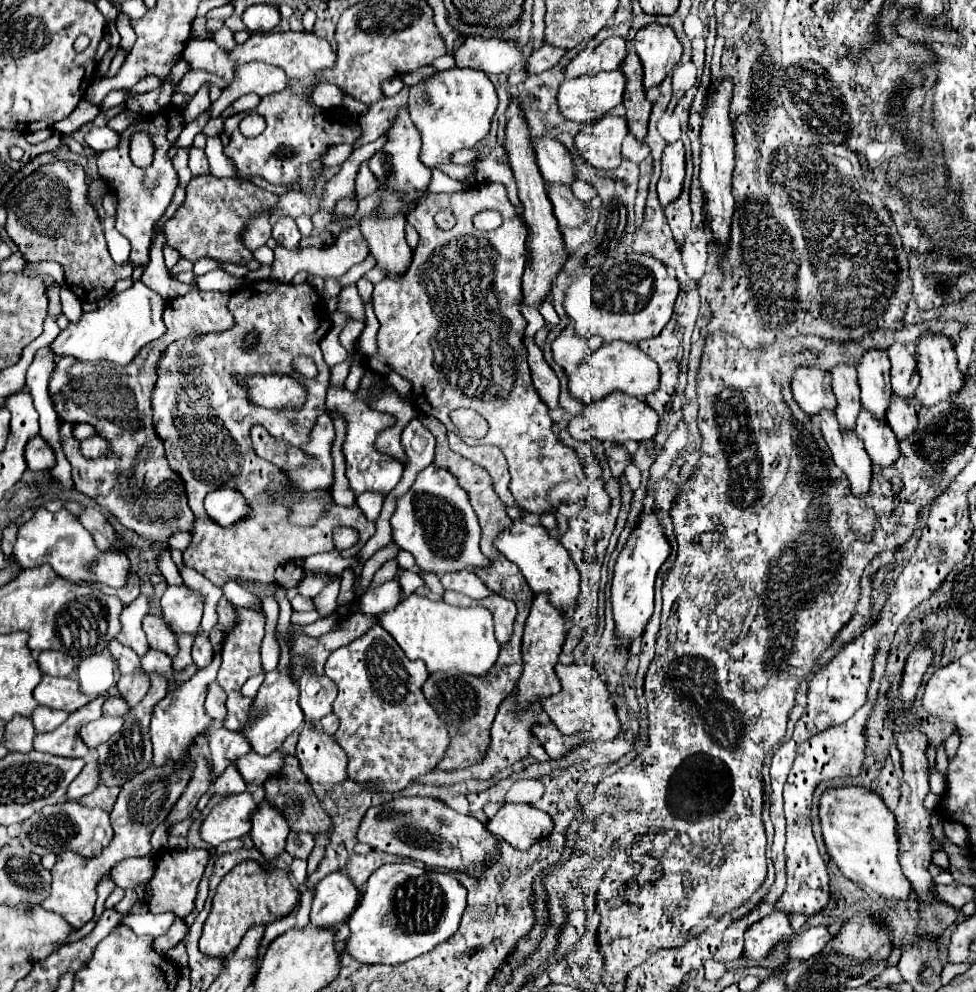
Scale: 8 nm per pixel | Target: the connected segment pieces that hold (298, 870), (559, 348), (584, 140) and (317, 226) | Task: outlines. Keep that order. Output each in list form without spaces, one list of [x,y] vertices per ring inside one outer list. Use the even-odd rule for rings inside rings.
[[[294,859],[292,865],[290,865],[290,871],[292,871],[292,877],[296,883],[304,883],[306,881],[306,861],[302,859]]]
[[[558,335],[552,343],[554,361],[560,367],[564,367],[568,375],[572,375],[578,369],[578,365],[584,361],[584,357],[600,349],[602,343],[604,341],[596,335],[590,339],[582,339],[578,335]]]
[[[606,115],[592,125],[584,125],[574,145],[582,159],[596,169],[616,169],[622,161],[620,149],[622,141],[628,135],[628,121],[626,117]]]
[[[380,137],[374,143],[366,143],[358,149],[354,149],[350,159],[346,159],[346,163],[340,167],[340,171],[326,183],[324,195],[320,197],[320,211],[312,217],[314,231],[312,231],[311,236],[318,235],[332,221],[330,211],[336,205],[336,201],[354,195],[354,177],[356,177],[358,165],[362,161],[366,161],[372,153],[376,153],[376,149],[382,149],[384,143],[386,143],[386,137]]]

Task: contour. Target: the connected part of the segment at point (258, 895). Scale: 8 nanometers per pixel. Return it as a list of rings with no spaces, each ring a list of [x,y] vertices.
[[[244,861],[226,873],[216,889],[212,909],[200,937],[200,951],[206,957],[224,959],[232,955],[246,929],[252,925],[270,925],[292,913],[296,905],[298,889],[290,883],[290,875],[284,871],[266,871],[256,861]]]

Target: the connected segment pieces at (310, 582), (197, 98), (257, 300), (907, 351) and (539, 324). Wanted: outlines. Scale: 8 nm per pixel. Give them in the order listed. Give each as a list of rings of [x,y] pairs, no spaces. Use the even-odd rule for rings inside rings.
[[[306,575],[306,577],[298,583],[298,591],[300,591],[300,595],[304,595],[304,597],[314,597],[316,593],[322,591],[322,587],[328,583],[328,579],[330,579],[330,575],[326,575],[326,577]]]
[[[204,83],[199,91],[194,95],[192,100],[182,110],[186,123],[194,120],[201,112],[207,109],[211,105],[209,98],[209,87],[207,83]]]
[[[258,281],[258,283],[248,283],[248,285],[246,285],[246,287],[244,287],[244,289],[240,289],[240,291],[236,291],[236,293],[232,293],[232,297],[230,297],[230,309],[232,309],[232,315],[234,315],[234,319],[236,319],[236,327],[234,327],[234,329],[230,329],[230,331],[224,331],[224,333],[218,333],[218,335],[208,335],[208,337],[200,337],[200,339],[184,339],[184,341],[176,341],[176,343],[172,343],[172,345],[170,345],[170,347],[168,347],[168,349],[166,349],[166,351],[164,351],[164,357],[162,357],[162,359],[160,359],[160,363],[158,363],[158,381],[156,381],[156,389],[154,389],[154,393],[152,393],[152,409],[154,409],[154,427],[156,427],[156,431],[158,431],[158,435],[160,435],[160,439],[162,439],[162,441],[164,441],[164,447],[166,447],[166,457],[168,457],[168,461],[170,461],[170,465],[172,465],[172,469],[176,469],[176,471],[178,471],[178,473],[182,473],[182,477],[184,477],[184,485],[186,485],[186,493],[188,493],[188,505],[190,505],[190,509],[192,509],[192,511],[194,511],[194,517],[196,517],[196,521],[194,521],[194,531],[192,531],[192,543],[190,543],[190,547],[188,547],[188,549],[186,549],[186,551],[184,551],[184,565],[186,565],[186,567],[192,567],[192,569],[196,569],[196,571],[198,571],[198,573],[202,573],[202,575],[204,575],[204,577],[208,577],[208,579],[210,579],[210,581],[212,581],[212,583],[214,583],[214,585],[218,585],[218,587],[220,587],[220,585],[222,585],[222,583],[224,583],[224,581],[228,581],[228,579],[232,579],[232,577],[244,577],[244,579],[256,579],[256,581],[260,581],[260,583],[264,583],[264,585],[268,585],[268,583],[270,583],[270,581],[274,581],[274,573],[276,573],[276,569],[278,569],[278,567],[280,567],[280,565],[282,565],[282,563],[286,563],[286,561],[296,561],[296,559],[304,559],[304,557],[310,557],[310,555],[316,555],[316,553],[324,553],[324,551],[332,551],[332,549],[334,549],[334,545],[332,545],[332,529],[334,529],[334,527],[340,527],[340,525],[346,525],[346,527],[354,527],[354,529],[356,529],[356,531],[358,531],[358,533],[360,533],[360,541],[358,541],[358,543],[356,543],[356,545],[354,545],[354,547],[352,547],[352,549],[346,549],[346,551],[342,551],[342,557],[354,557],[354,555],[356,555],[356,553],[358,553],[358,551],[360,551],[360,549],[362,549],[362,547],[364,547],[364,545],[366,545],[366,541],[368,541],[368,539],[370,539],[370,537],[372,537],[372,535],[374,535],[374,523],[372,523],[372,521],[370,521],[370,519],[366,519],[366,517],[364,517],[364,513],[362,513],[362,511],[360,511],[360,507],[358,507],[358,505],[352,505],[352,507],[340,507],[340,505],[338,505],[338,503],[334,503],[334,501],[332,501],[332,505],[330,505],[330,509],[328,509],[328,513],[324,513],[324,515],[322,515],[322,517],[320,517],[320,519],[318,519],[318,521],[316,521],[316,523],[314,523],[314,525],[296,525],[296,523],[290,523],[290,515],[292,515],[292,505],[296,505],[296,503],[300,503],[300,501],[304,501],[304,499],[306,499],[306,497],[308,497],[308,495],[310,495],[310,497],[322,497],[322,493],[320,493],[320,489],[318,489],[318,491],[310,491],[310,493],[308,493],[308,491],[304,491],[304,493],[298,493],[298,491],[292,491],[292,497],[288,497],[288,501],[272,501],[272,495],[274,495],[274,493],[278,493],[278,495],[288,495],[288,487],[290,487],[290,485],[288,485],[288,475],[286,475],[286,473],[284,473],[284,469],[278,469],[278,467],[274,467],[274,465],[272,465],[272,463],[268,463],[268,461],[264,461],[264,459],[258,459],[258,455],[256,455],[256,453],[254,453],[254,449],[252,449],[252,445],[250,445],[250,427],[252,427],[252,425],[255,425],[255,424],[260,424],[260,425],[262,425],[262,426],[264,426],[264,427],[265,427],[265,428],[266,428],[266,429],[268,429],[268,433],[270,433],[270,435],[272,435],[272,437],[276,437],[276,439],[282,439],[282,441],[286,441],[286,443],[288,443],[288,445],[294,445],[294,447],[302,447],[302,445],[306,445],[306,443],[308,443],[308,441],[309,441],[309,433],[310,433],[310,431],[312,431],[312,428],[313,428],[313,426],[314,426],[314,423],[316,423],[316,419],[318,419],[318,415],[322,415],[322,413],[324,413],[324,411],[326,411],[326,405],[324,405],[324,399],[326,399],[326,391],[328,391],[328,379],[330,379],[330,369],[328,369],[328,365],[326,365],[326,363],[322,363],[322,353],[320,353],[320,347],[318,347],[318,343],[320,343],[320,339],[322,339],[322,337],[324,337],[324,333],[328,333],[328,329],[330,329],[330,319],[328,319],[328,313],[326,313],[326,309],[324,309],[324,307],[326,307],[326,305],[324,305],[324,299],[322,299],[322,297],[320,297],[320,295],[318,295],[318,293],[316,293],[316,289],[312,289],[312,285],[308,285],[308,283],[300,283],[300,285],[294,285],[294,283],[276,283],[276,281]],[[248,335],[256,335],[256,337],[258,337],[258,343],[256,343],[256,347],[252,347],[252,349],[244,349],[244,339],[246,339],[246,337],[248,337]],[[302,353],[304,353],[304,355],[310,355],[310,357],[312,357],[312,359],[314,359],[314,361],[316,361],[316,367],[318,367],[318,375],[316,375],[316,377],[314,377],[314,379],[304,379],[304,378],[302,378],[302,377],[300,377],[300,376],[299,376],[299,375],[298,375],[298,373],[296,373],[296,372],[295,372],[295,371],[294,371],[294,369],[292,369],[292,365],[290,365],[290,363],[292,363],[292,359],[294,359],[294,357],[296,357],[296,355],[302,355]],[[250,373],[288,373],[288,375],[291,375],[291,376],[298,376],[298,377],[300,377],[300,378],[298,378],[298,379],[299,379],[299,380],[301,380],[301,381],[302,381],[302,382],[303,382],[303,383],[304,383],[304,385],[305,385],[305,386],[306,386],[306,395],[308,395],[308,397],[306,397],[306,403],[304,403],[304,405],[302,405],[302,407],[298,407],[298,408],[296,408],[296,407],[292,407],[292,408],[290,408],[290,407],[285,407],[285,408],[282,408],[282,409],[267,409],[267,408],[264,408],[264,407],[258,407],[258,405],[254,405],[254,403],[250,403],[250,399],[248,399],[248,391],[246,391],[246,383],[244,383],[244,379],[246,379],[246,377],[248,377],[248,375],[250,375]],[[220,487],[230,487],[230,489],[236,489],[236,491],[240,491],[240,493],[242,493],[242,495],[244,495],[244,497],[246,497],[246,501],[248,501],[248,507],[250,507],[250,511],[248,511],[248,515],[246,515],[246,517],[244,517],[244,519],[240,519],[240,521],[238,521],[238,523],[234,523],[234,525],[232,525],[232,527],[220,527],[220,525],[218,525],[218,523],[216,523],[216,521],[212,521],[212,519],[210,519],[210,517],[208,517],[208,513],[206,513],[206,511],[205,511],[205,510],[204,510],[204,497],[206,497],[206,495],[208,495],[208,493],[210,493],[210,491],[214,491],[214,489],[220,489]]]
[[[894,343],[888,349],[888,357],[892,363],[892,391],[896,397],[904,401],[914,399],[914,391],[920,383],[920,375],[916,369],[916,351],[912,345]]]
[[[522,305],[522,313],[528,321],[528,327],[526,327],[526,335],[536,335],[542,327],[544,327],[544,319],[540,315],[540,311],[536,309],[528,309],[528,305]]]

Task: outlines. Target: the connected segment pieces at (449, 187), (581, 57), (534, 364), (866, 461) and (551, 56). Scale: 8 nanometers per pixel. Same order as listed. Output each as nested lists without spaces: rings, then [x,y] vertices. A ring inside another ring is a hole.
[[[440,169],[432,171],[432,185],[428,187],[428,193],[446,193],[446,191],[452,193],[452,191],[464,191],[464,189],[470,189],[470,183],[456,181],[446,173],[442,173]]]
[[[610,37],[604,39],[596,49],[580,51],[572,63],[566,67],[566,77],[580,77],[580,75],[596,75],[600,71],[612,71],[622,65],[626,59],[626,39],[624,37]]]
[[[526,339],[526,349],[528,349],[528,365],[532,371],[532,381],[534,387],[540,395],[540,399],[550,407],[550,409],[560,409],[558,397],[560,397],[560,381],[554,373],[554,369],[544,361],[542,351],[534,345],[534,339]]]
[[[832,411],[820,413],[820,425],[824,441],[832,451],[834,465],[846,475],[852,495],[868,495],[872,485],[872,461],[868,453],[864,453],[864,445],[860,445],[856,433],[844,433]]]
[[[544,45],[540,51],[534,51],[534,53],[532,53],[532,57],[530,57],[530,61],[528,61],[526,67],[528,67],[532,73],[548,71],[548,69],[552,69],[552,67],[562,59],[564,53],[566,53],[564,49],[556,49],[556,47],[552,47],[552,45]]]

